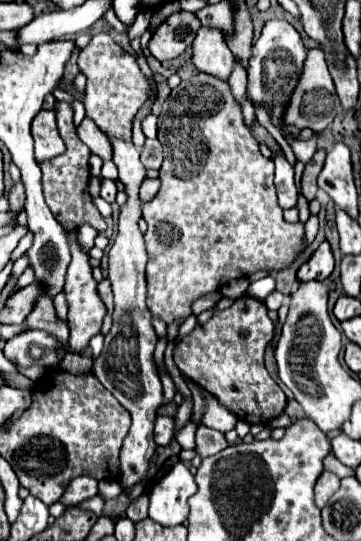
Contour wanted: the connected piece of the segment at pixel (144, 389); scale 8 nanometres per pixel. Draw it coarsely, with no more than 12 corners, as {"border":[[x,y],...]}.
{"border":[[110,139],[128,201],[108,253],[114,325],[92,373],[132,415],[126,489],[146,477],[162,407],[146,307],[132,143]]}

